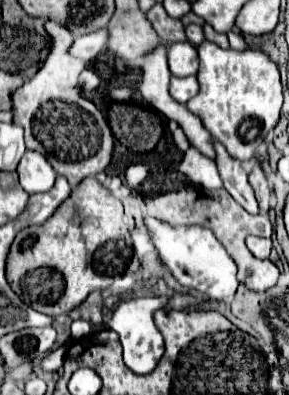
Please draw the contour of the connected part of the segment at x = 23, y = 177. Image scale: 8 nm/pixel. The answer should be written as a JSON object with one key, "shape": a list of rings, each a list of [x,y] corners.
{"shape":[[[26,150],[26,154],[22,156],[18,164],[18,176],[22,188],[28,194],[46,192],[54,186],[56,180],[56,172],[52,170],[50,162],[40,152],[32,152],[32,150]]]}

